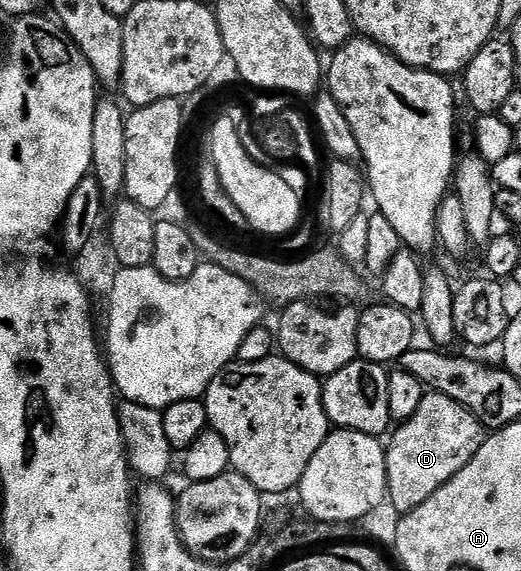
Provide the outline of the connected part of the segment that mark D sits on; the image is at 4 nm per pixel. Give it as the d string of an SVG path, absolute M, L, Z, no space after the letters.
M426 393L423 404L415 408L415 416L400 423L392 431L393 439L385 446L387 464L387 501L395 504L400 515L410 514L423 504L447 480L451 480L479 452L483 441L483 427L463 404L451 396Z

